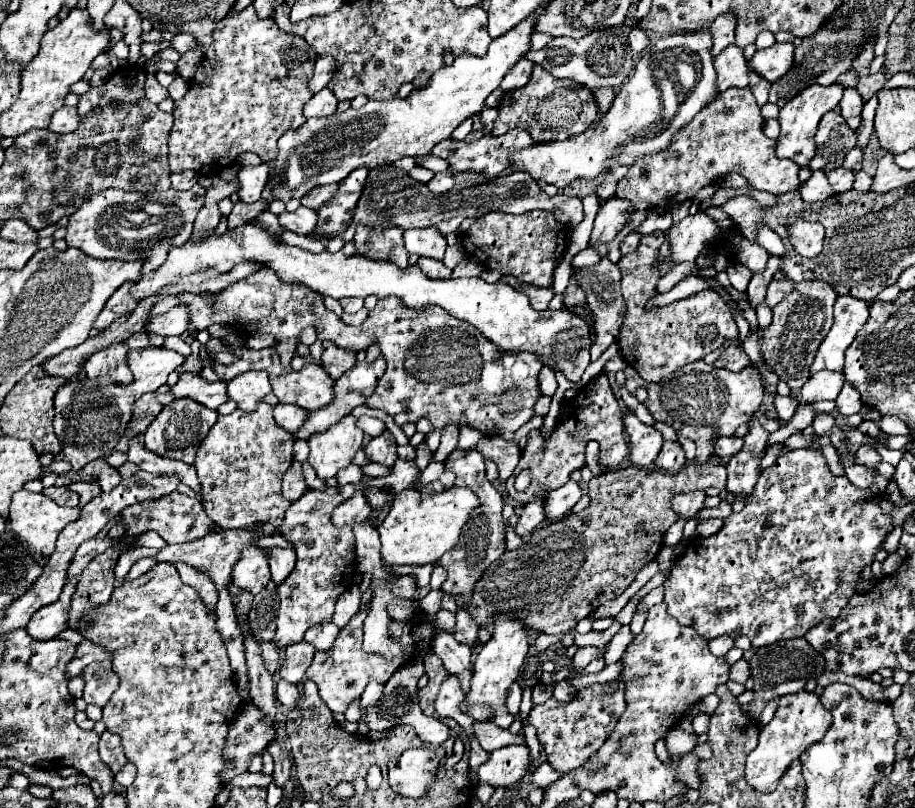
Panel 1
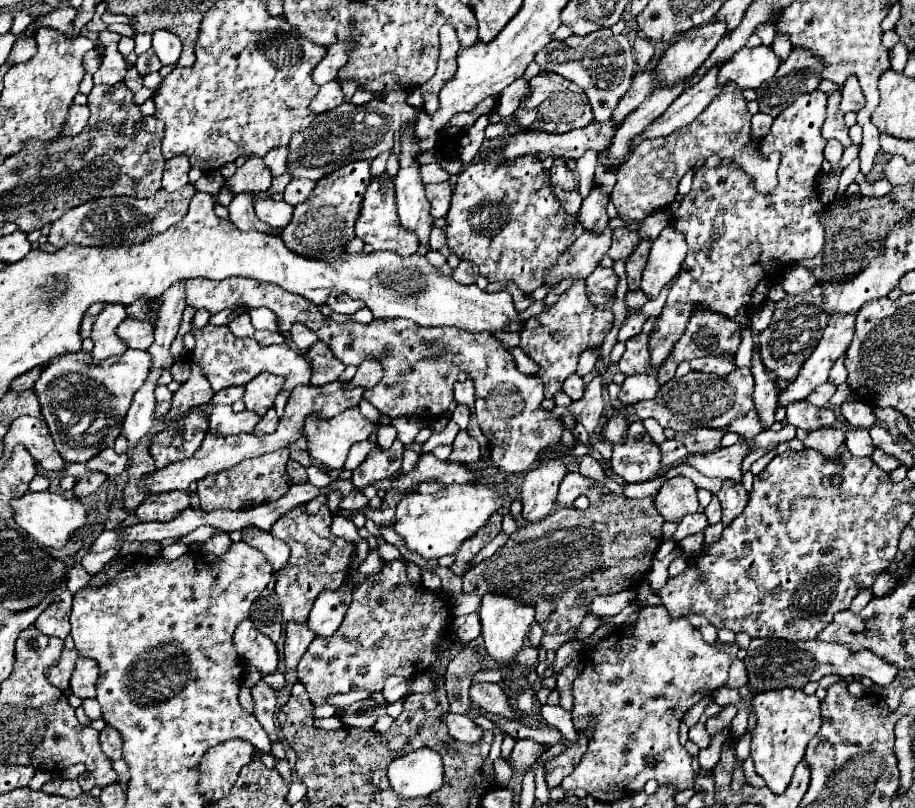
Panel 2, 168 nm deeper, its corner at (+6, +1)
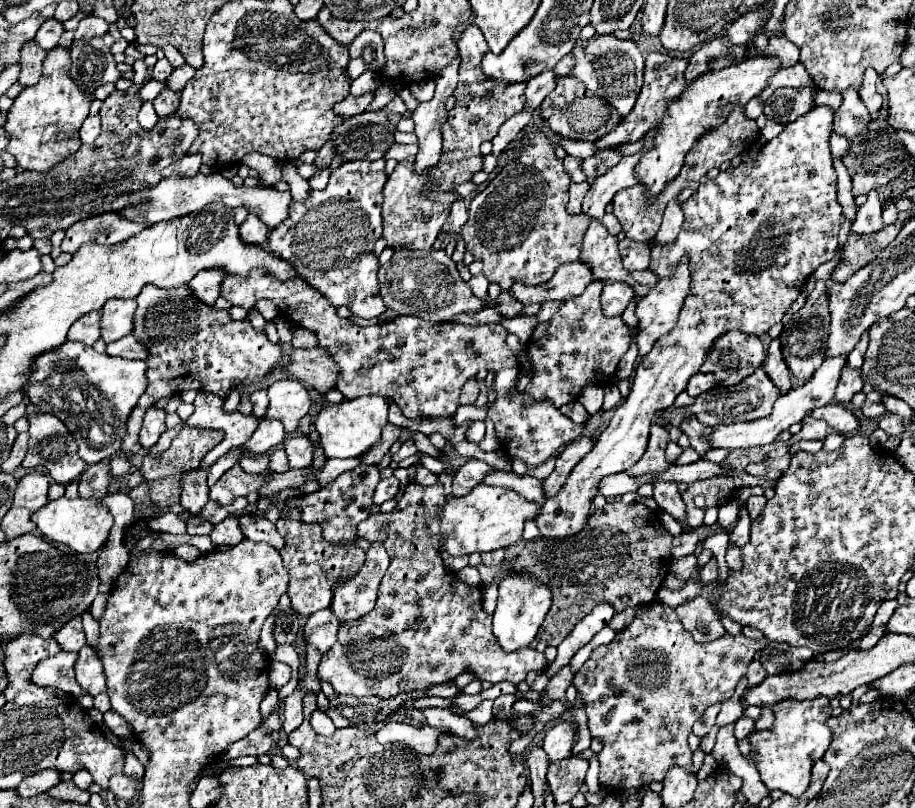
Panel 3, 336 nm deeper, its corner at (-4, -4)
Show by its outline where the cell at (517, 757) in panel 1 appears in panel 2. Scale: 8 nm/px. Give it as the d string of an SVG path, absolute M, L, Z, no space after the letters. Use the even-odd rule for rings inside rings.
M518 739L514 745L514 751L512 751L512 761L508 761L508 763L514 771L522 771L522 769L526 771L546 749L548 749L546 745L536 743L532 739Z

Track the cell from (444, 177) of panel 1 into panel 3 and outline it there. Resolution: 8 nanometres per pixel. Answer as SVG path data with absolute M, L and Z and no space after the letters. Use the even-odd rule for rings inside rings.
M458 196L458 200L454 200L454 206L450 206L450 216L446 218L444 224L444 232L460 232L460 228L466 224L468 220L468 210L466 210L466 202L464 198Z

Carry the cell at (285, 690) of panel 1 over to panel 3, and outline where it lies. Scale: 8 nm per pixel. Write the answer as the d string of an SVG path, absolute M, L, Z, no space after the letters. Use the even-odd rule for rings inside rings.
M272 662L268 676L270 676L270 686L280 690L290 680L290 666L286 666L282 662Z

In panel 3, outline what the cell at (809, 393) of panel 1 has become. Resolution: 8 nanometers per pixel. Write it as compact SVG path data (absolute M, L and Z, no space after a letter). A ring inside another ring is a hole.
M862 336L862 340L858 340L854 352L850 352L850 356L848 356L848 362L846 362L846 364L848 364L850 368L860 368L860 366L862 366L866 346L868 346L868 336Z

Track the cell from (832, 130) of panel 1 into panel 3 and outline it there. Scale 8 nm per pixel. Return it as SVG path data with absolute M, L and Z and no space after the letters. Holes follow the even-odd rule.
M854 88L844 90L842 98L844 98L842 106L836 110L836 116L834 116L834 132L852 140L854 136L862 134L868 128L872 118L866 106L862 106L862 100Z

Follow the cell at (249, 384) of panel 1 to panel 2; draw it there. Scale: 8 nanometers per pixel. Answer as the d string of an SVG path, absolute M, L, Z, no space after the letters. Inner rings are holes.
M268 373L258 375L246 385L246 393L244 393L246 409L262 417L270 407L274 407L274 399L282 391L282 385L284 385L282 377Z

